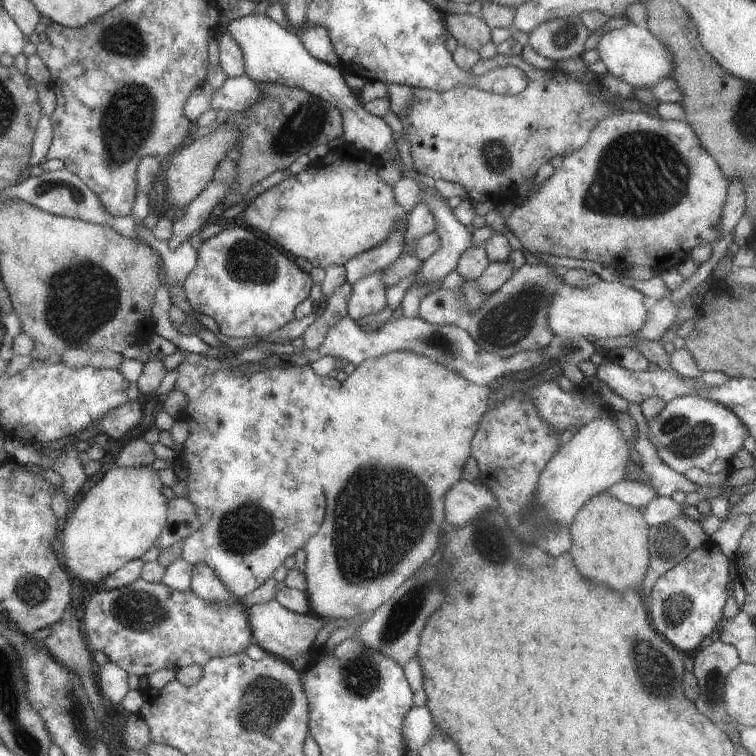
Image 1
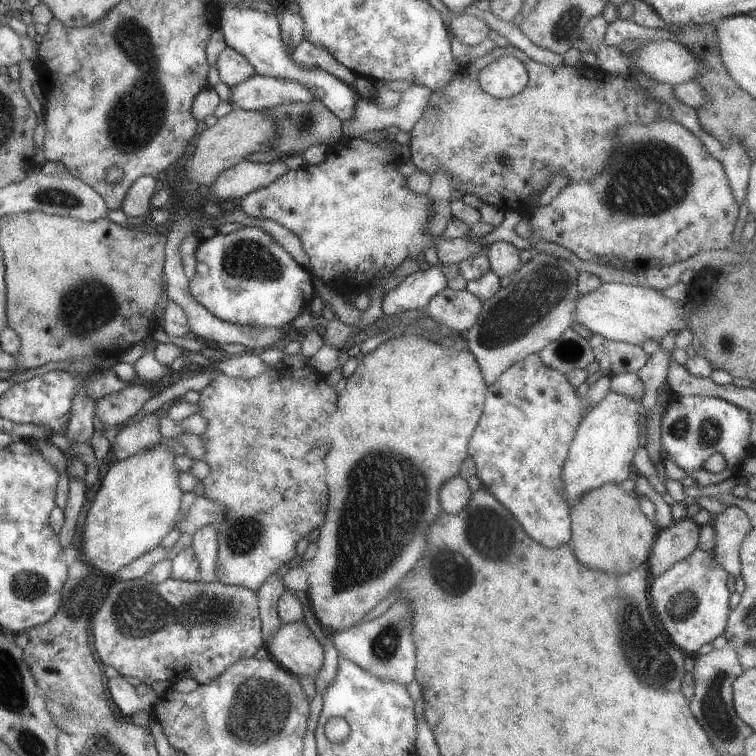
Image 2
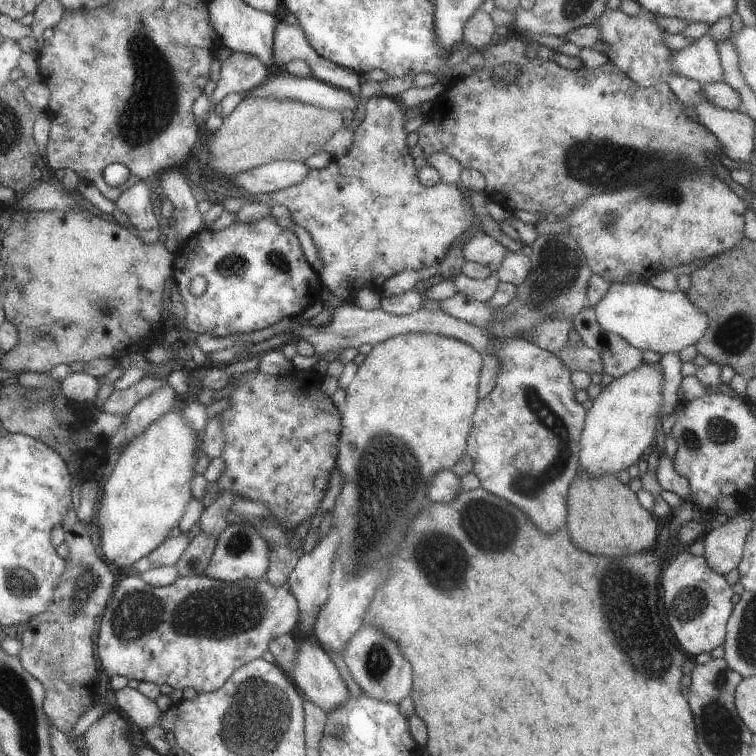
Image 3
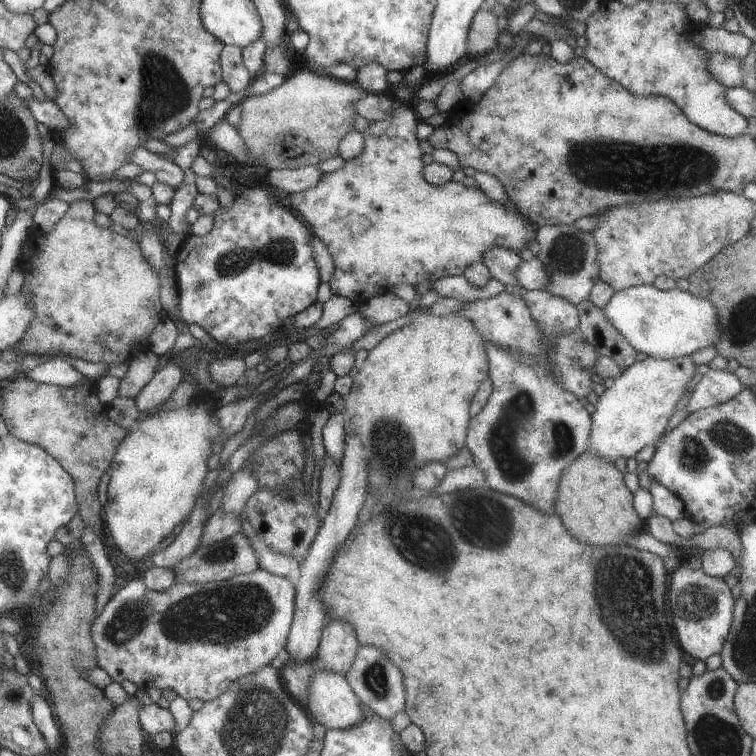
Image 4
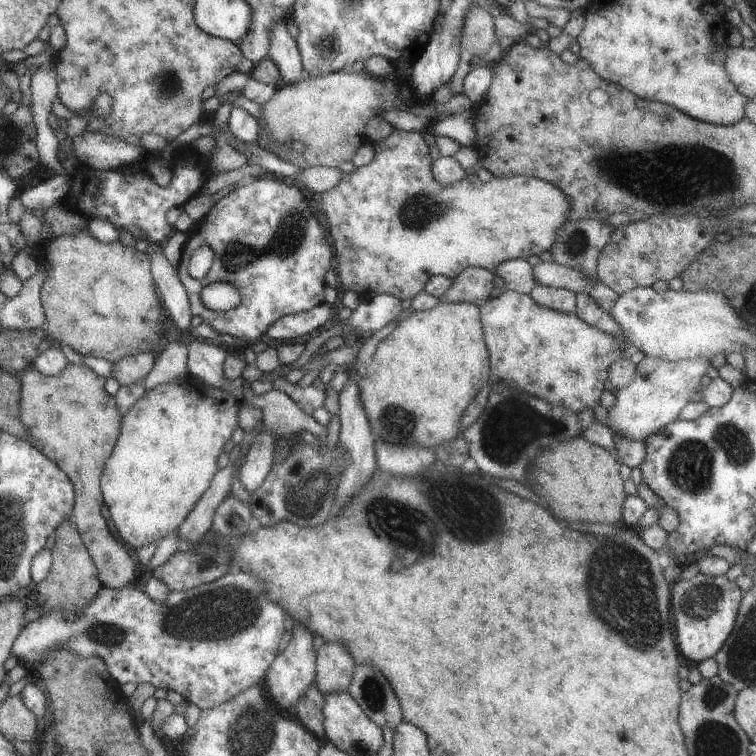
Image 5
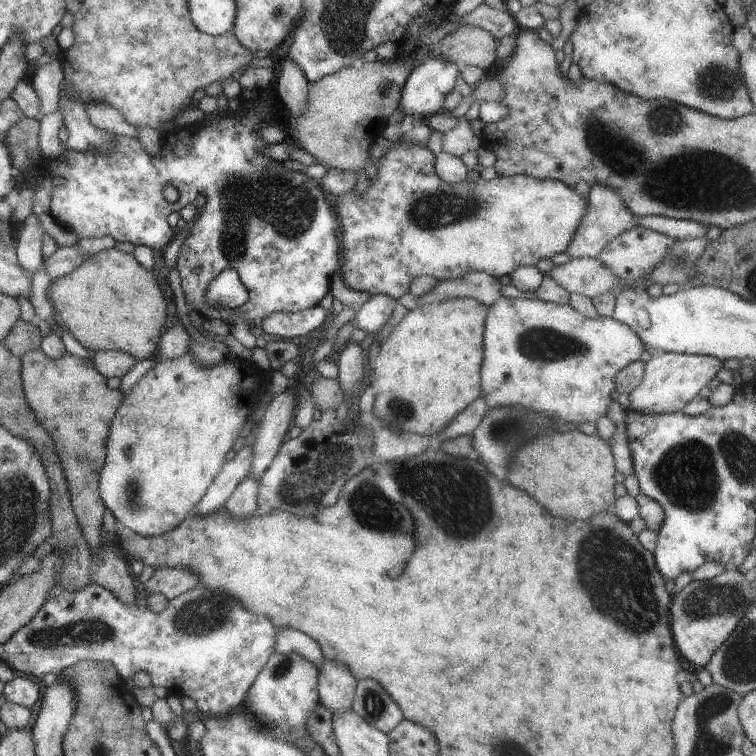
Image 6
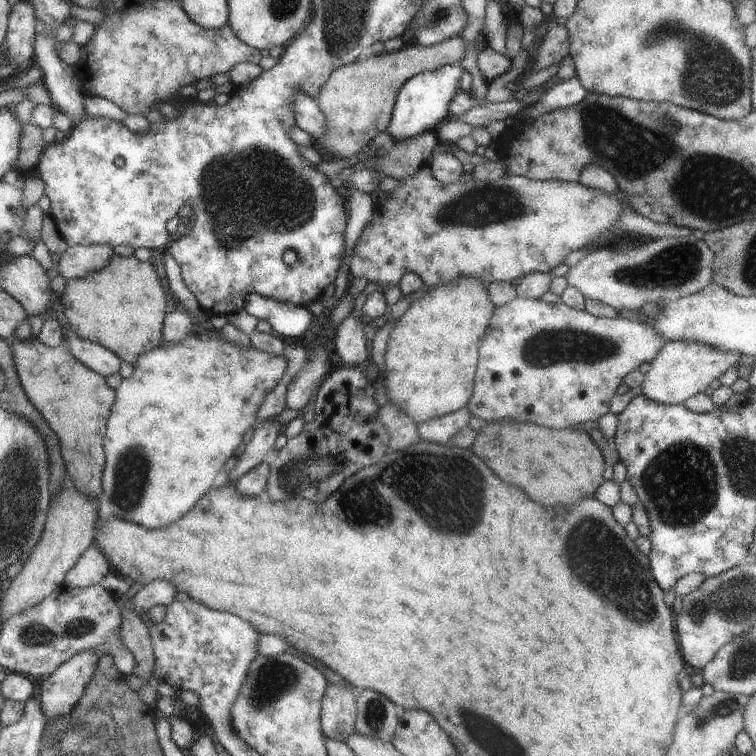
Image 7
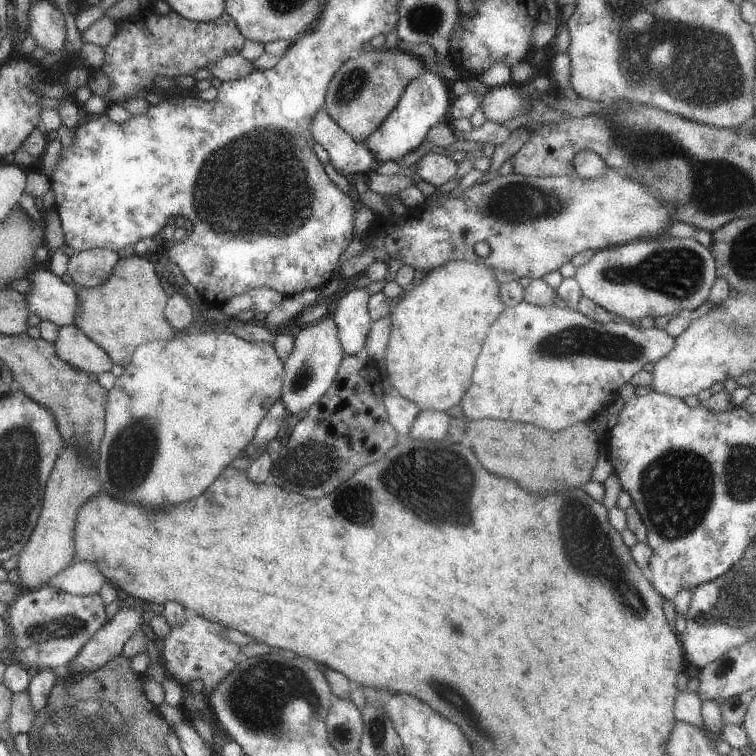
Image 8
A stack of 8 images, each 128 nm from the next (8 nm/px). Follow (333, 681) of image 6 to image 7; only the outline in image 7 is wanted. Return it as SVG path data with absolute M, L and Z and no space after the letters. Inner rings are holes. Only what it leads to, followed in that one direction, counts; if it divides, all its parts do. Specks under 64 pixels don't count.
M326 681L325 694L320 702L322 733L345 744L345 738L355 730L356 698L351 686Z

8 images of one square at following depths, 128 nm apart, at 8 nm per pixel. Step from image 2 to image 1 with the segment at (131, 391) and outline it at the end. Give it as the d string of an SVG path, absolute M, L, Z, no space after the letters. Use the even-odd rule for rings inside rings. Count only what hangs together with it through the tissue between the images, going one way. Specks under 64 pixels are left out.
M137 400L123 402L113 410L109 410L107 414L103 414L101 420L91 424L86 429L86 438L91 439L98 432L103 432L107 439L119 440L139 424L139 418L141 418L141 408Z

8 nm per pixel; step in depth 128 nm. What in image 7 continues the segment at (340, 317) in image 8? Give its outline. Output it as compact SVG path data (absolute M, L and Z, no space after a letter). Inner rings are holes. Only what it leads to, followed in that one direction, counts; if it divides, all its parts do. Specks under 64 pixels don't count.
M352 311L331 333L335 354L343 366L359 366L369 360L369 341L363 336L363 324Z

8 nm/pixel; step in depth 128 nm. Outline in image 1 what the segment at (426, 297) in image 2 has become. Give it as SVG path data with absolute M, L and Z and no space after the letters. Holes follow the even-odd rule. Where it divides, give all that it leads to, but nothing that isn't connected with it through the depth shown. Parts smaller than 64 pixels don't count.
M403 166L401 167L402 176L409 176L409 178L421 188L423 194L421 195L420 202L425 202L425 206L429 208L429 212L431 212L431 216L433 216L433 220L435 220L434 232L437 234L437 238L439 238L439 248L437 248L431 256L428 256L421 261L419 274L417 274L417 278L413 278L413 280L415 280L413 284L422 284L432 281L440 282L447 274L449 274L449 272L451 272L451 270L454 270L459 255L464 250L467 250L467 248L473 246L472 234L467 232L464 225L459 223L459 221L453 217L446 199L442 198L434 189L434 179L415 171L416 169L405 170Z

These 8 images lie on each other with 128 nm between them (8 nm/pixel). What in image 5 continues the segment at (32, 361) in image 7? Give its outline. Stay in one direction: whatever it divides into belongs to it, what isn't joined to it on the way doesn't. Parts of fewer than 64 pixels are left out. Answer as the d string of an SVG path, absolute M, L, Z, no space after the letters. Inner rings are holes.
M67 364L57 376L43 376L30 365L19 375L19 420L27 436L71 482L74 492L70 522L79 533L101 586L117 590L134 584L135 564L113 538L101 517L99 478L119 434L115 398L103 392L103 378L86 367Z

